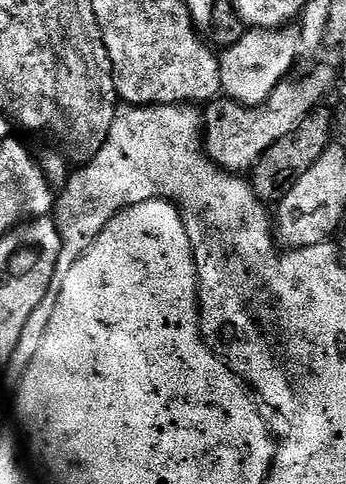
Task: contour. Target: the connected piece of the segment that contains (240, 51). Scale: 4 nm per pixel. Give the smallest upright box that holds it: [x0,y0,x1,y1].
[218,27,300,107]

